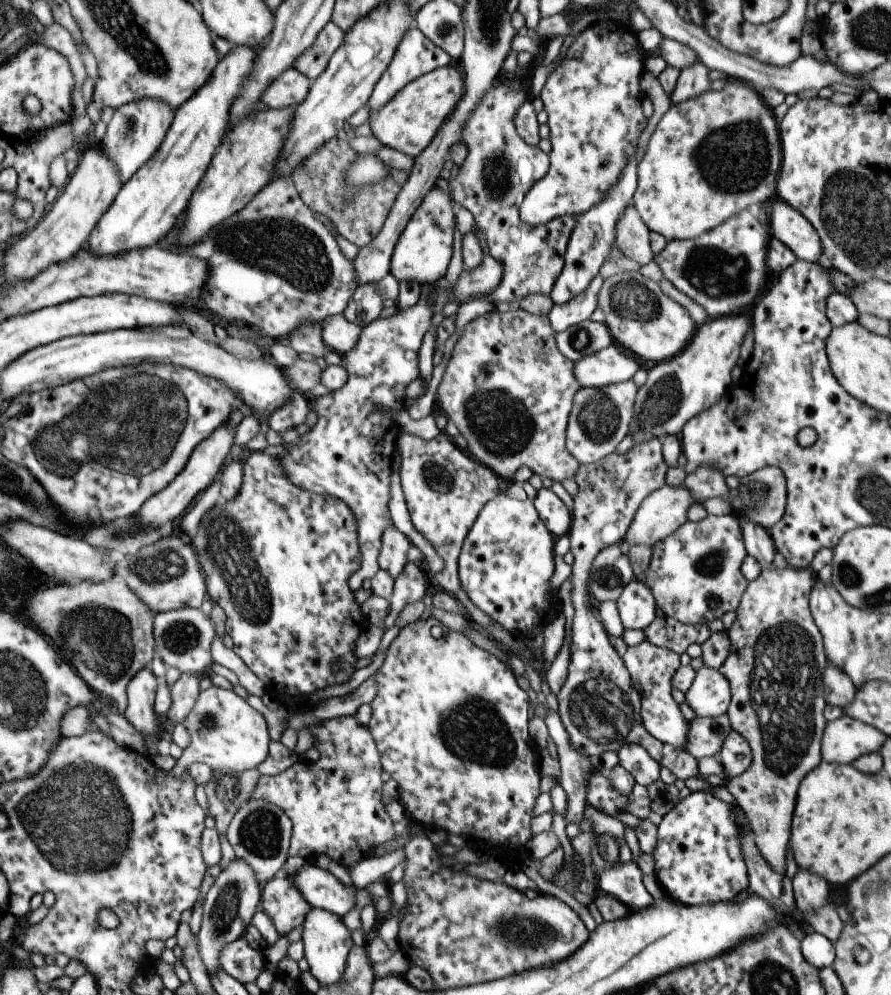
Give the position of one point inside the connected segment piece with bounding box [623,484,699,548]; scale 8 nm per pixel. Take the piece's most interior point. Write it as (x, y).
(660, 513)

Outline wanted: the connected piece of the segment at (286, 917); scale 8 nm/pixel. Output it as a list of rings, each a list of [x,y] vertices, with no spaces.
[[[277,874],[261,885],[258,908],[269,916],[276,932],[285,937],[290,930],[300,926],[311,907],[290,880]]]

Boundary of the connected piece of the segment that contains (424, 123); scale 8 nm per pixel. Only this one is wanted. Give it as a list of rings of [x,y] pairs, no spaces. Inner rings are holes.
[[[457,62],[426,72],[408,82],[382,107],[371,111],[368,123],[372,135],[382,146],[388,146],[415,158],[435,136],[439,125],[450,115],[462,97],[463,79]]]

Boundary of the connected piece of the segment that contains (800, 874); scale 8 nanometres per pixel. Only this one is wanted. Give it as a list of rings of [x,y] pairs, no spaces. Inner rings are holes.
[[[801,869],[797,870],[791,884],[794,905],[802,914],[806,927],[834,943],[842,922],[831,902],[832,887],[826,880]]]

